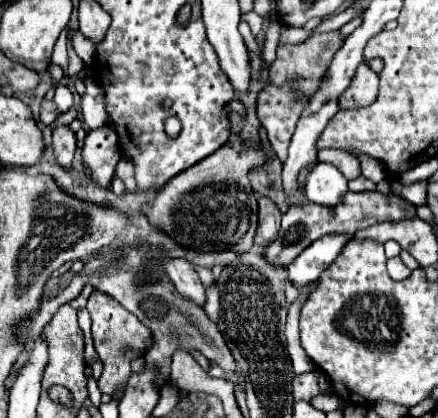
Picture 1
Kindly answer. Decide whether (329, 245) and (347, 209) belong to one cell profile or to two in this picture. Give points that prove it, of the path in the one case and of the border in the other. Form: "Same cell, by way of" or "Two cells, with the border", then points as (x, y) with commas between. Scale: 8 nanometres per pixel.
Two cells, with the border (287, 267), (312, 242), (328, 234), (354, 233)

